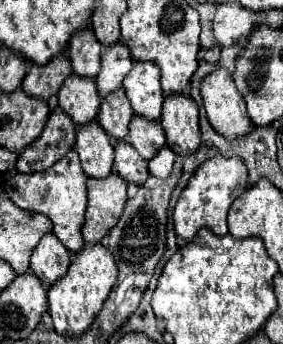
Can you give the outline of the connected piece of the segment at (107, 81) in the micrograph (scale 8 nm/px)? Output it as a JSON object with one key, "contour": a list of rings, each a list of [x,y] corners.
{"contour":[[[122,42],[112,44],[110,48],[104,48],[102,66],[96,76],[96,86],[98,86],[100,96],[106,96],[118,90],[122,86],[124,76],[130,72],[130,68],[132,68],[130,50]]]}

